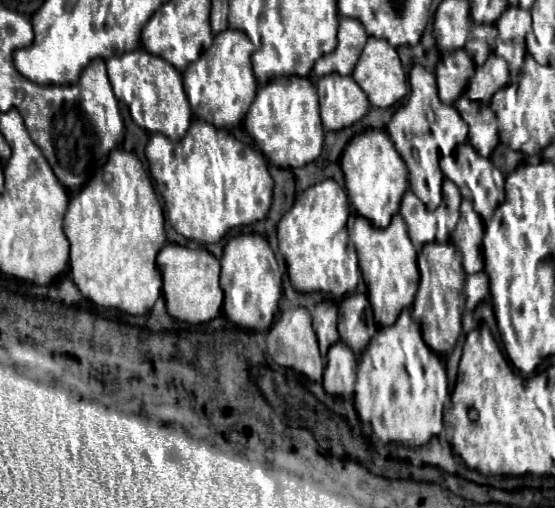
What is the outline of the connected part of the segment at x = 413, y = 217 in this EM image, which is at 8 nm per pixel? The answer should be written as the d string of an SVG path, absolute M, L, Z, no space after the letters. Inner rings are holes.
M408 190L400 204L400 216L408 226L408 234L416 246L424 246L436 241L437 219L434 211L426 210L426 206Z

